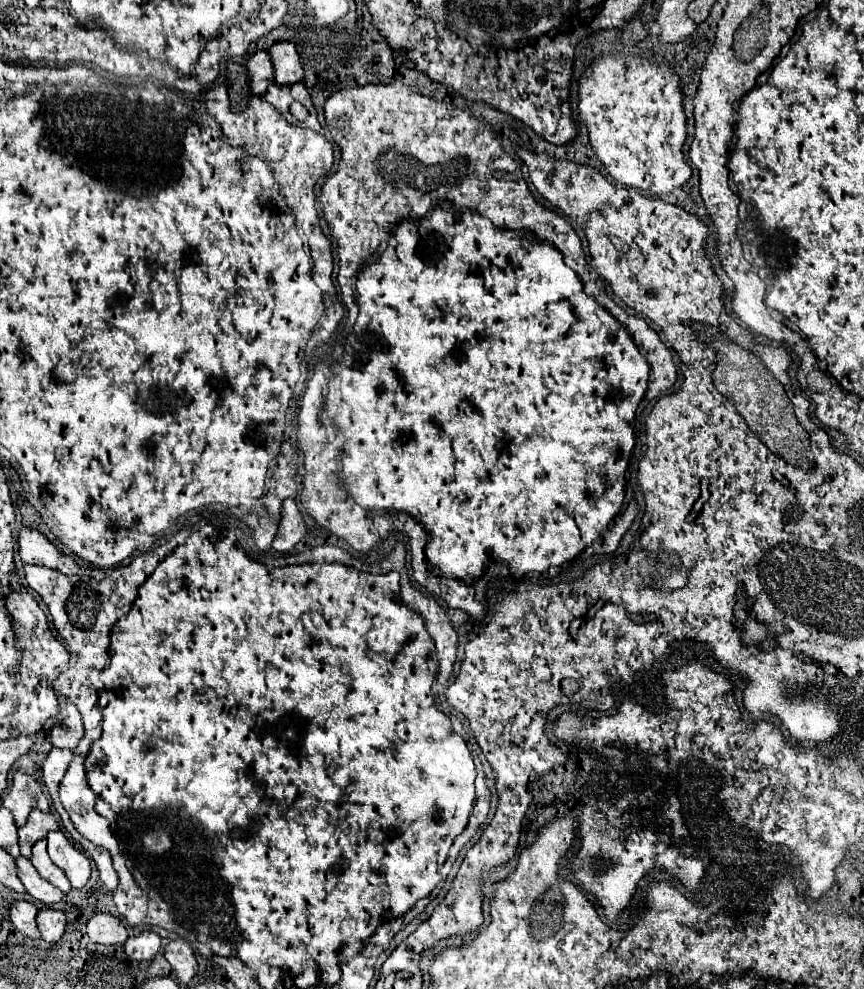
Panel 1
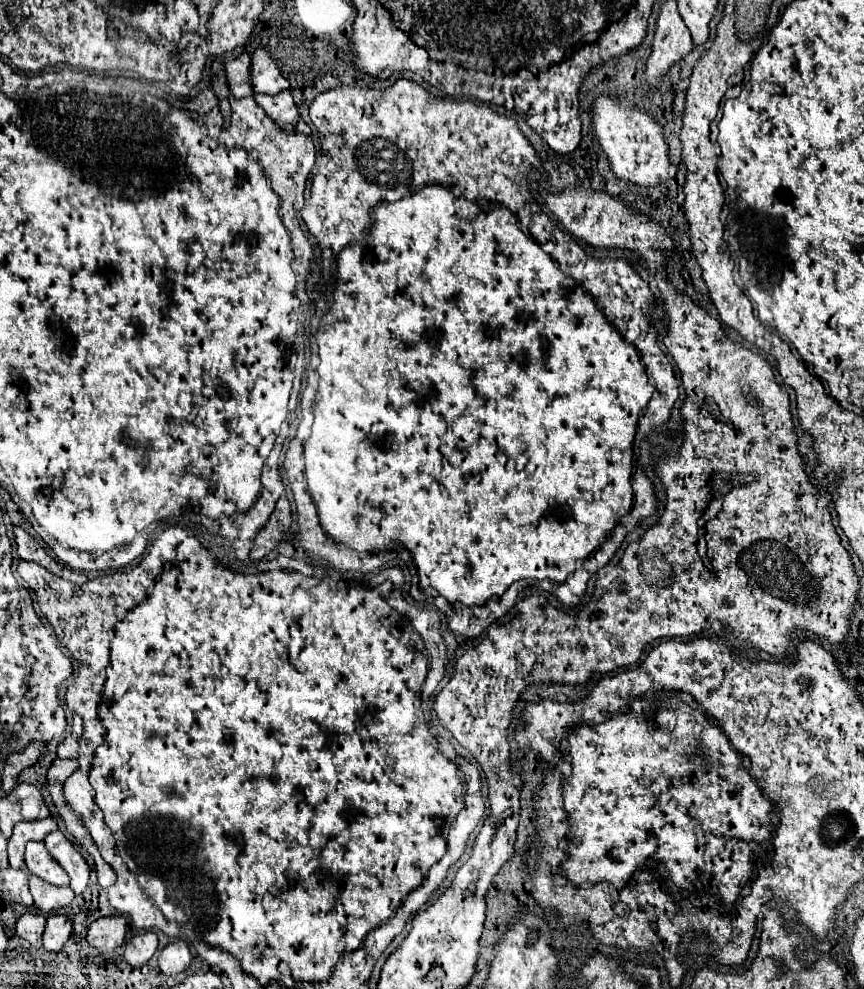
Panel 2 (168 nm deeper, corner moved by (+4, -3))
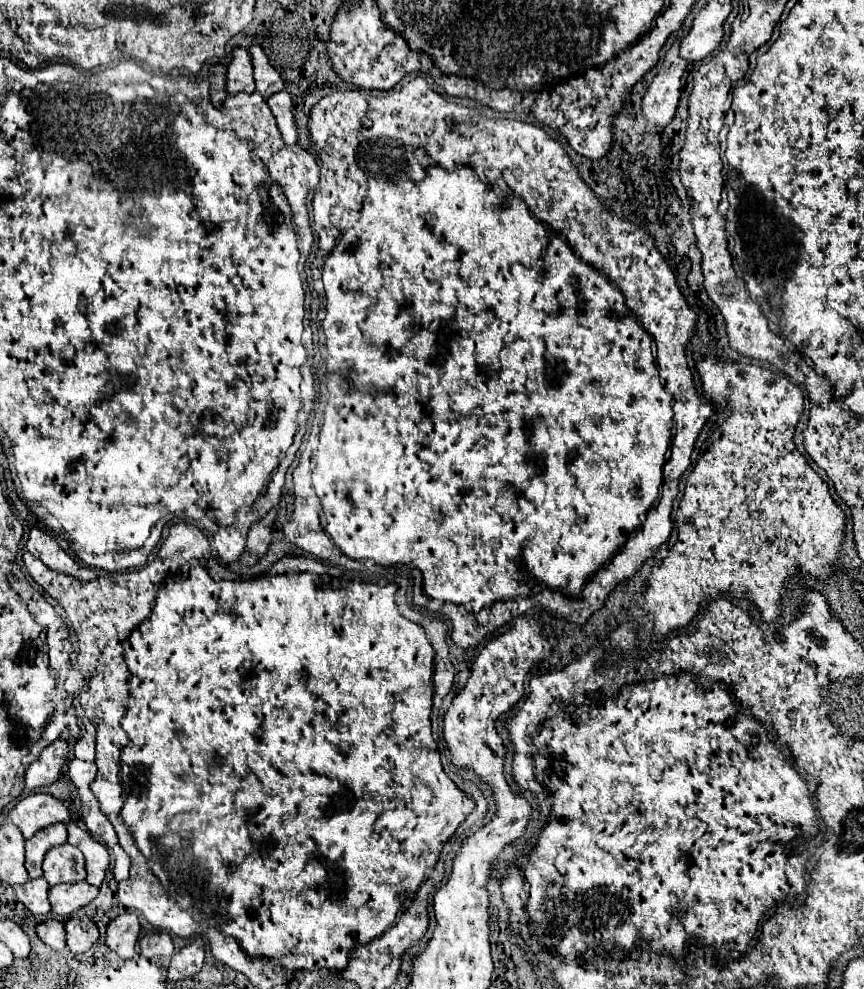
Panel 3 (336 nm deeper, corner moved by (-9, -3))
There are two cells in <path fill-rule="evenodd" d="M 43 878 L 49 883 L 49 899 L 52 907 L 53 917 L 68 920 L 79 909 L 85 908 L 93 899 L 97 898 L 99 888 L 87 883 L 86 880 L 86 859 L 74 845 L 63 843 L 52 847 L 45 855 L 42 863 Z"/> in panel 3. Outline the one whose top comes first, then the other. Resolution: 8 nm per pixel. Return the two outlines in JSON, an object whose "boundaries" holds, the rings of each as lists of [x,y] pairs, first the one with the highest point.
{"boundaries":[[[[66,842],[63,845],[52,847],[47,852],[42,863],[42,870],[44,874],[42,877],[50,886],[76,883],[86,880],[86,859],[81,850]]],[[[87,880],[50,886],[49,899],[53,917],[68,920],[76,911],[97,898],[99,888],[87,883]]]]}

